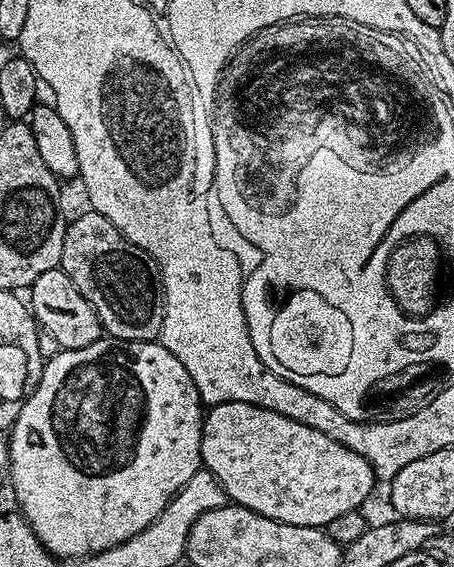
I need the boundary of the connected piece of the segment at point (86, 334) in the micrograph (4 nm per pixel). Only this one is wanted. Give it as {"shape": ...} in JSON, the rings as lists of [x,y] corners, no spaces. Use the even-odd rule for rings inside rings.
{"shape":[[[62,268],[44,271],[44,275],[40,275],[40,279],[36,279],[29,285],[29,293],[30,312],[34,314],[39,330],[47,338],[50,336],[58,344],[59,350],[88,347],[88,343],[103,340],[104,330],[92,303],[88,303],[88,299],[84,299],[84,295],[80,295],[80,291],[76,291],[76,283],[72,283],[72,279],[68,279],[68,275]]]}

